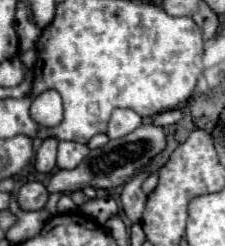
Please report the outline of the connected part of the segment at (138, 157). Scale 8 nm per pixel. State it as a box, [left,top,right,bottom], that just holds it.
[47,124,167,194]

